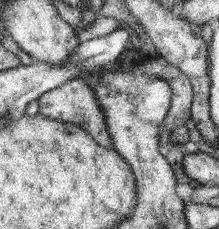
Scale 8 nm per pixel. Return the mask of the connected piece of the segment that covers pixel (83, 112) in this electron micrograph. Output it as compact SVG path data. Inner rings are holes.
M75 78L64 83L64 86L43 93L38 98L38 105L39 113L44 117L79 125L82 129L87 130L87 133L92 135L94 141L98 142L100 146L103 146L106 150L113 149L112 138L111 134L108 133L104 109L101 108L97 93L91 85L88 85L86 79Z

